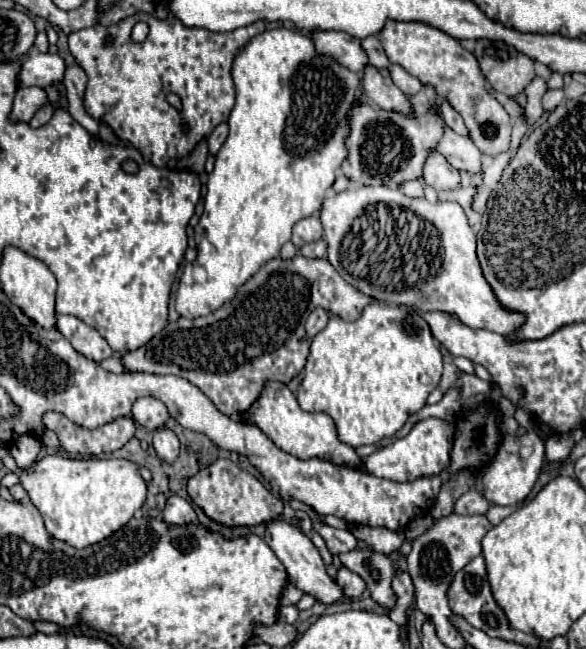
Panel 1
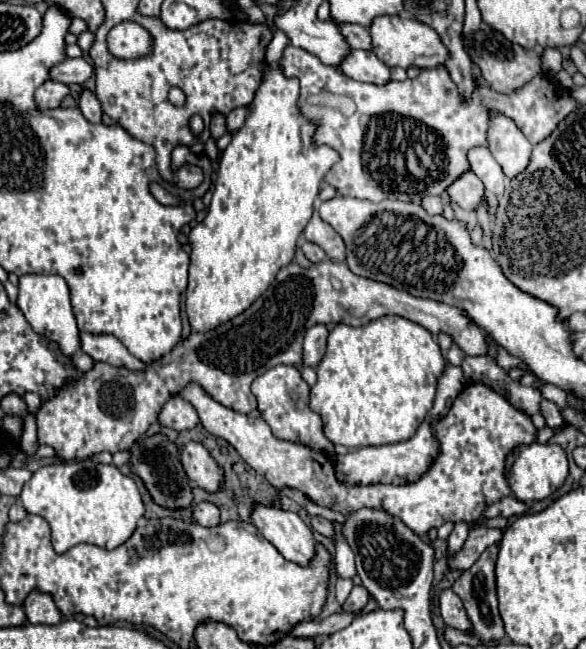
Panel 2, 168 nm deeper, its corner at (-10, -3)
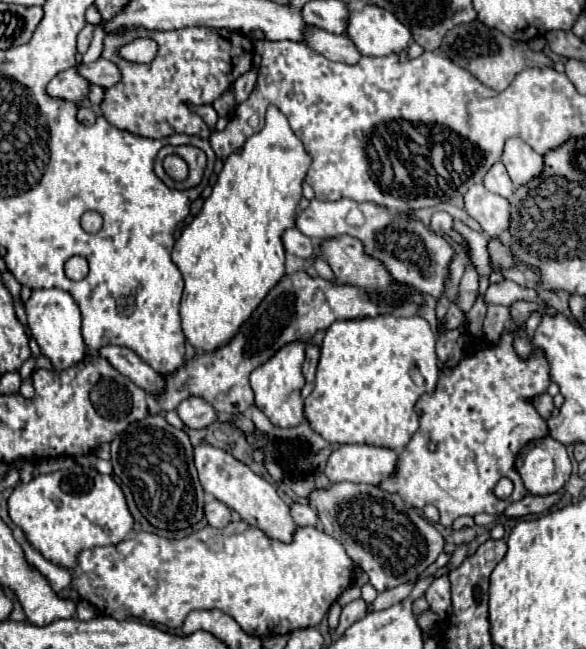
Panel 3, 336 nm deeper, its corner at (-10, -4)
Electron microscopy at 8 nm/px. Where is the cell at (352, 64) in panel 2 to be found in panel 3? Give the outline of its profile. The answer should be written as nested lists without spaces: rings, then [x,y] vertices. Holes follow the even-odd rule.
[[[309,26],[307,28],[305,44],[309,48],[313,48],[315,52],[323,54],[325,58],[333,60],[333,62],[343,62],[343,64],[353,66],[353,64],[357,64],[361,60],[361,52],[351,42],[351,38],[329,34],[329,32],[319,30],[315,26]]]

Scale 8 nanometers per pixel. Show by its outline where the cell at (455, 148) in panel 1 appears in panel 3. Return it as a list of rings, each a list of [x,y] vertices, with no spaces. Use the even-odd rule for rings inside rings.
[[[495,162],[495,164],[489,168],[489,172],[487,172],[485,178],[483,178],[483,184],[485,184],[485,188],[487,188],[489,192],[499,194],[499,196],[503,196],[503,198],[509,198],[509,196],[513,194],[511,180],[509,180],[507,170],[505,170],[505,166],[503,166],[501,162]]]

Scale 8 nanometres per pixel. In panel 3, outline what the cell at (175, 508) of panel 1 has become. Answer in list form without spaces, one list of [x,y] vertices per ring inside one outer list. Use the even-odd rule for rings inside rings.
[[[209,500],[205,504],[205,518],[207,518],[209,526],[223,528],[223,526],[227,526],[231,522],[231,510],[219,500]]]

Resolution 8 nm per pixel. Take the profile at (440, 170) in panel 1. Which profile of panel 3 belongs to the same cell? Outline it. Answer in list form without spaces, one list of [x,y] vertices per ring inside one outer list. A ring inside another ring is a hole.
[[[473,184],[465,192],[465,210],[475,218],[487,236],[499,236],[507,230],[509,202],[497,194],[491,194],[483,184]]]

